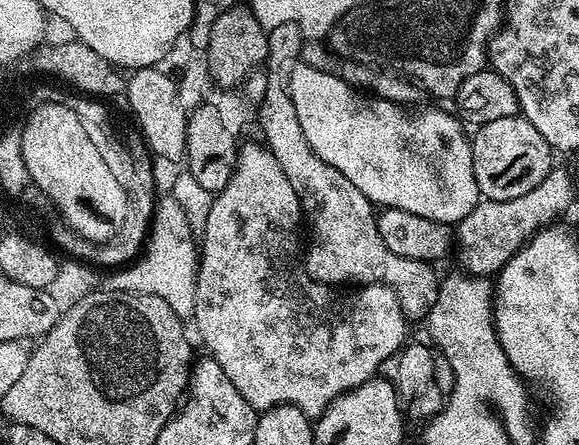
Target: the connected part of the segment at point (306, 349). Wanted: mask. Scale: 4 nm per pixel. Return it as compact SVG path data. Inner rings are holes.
M265 143L242 144L238 149L238 160L234 164L234 172L230 180L222 187L221 192L211 199L206 222L200 229L200 255L198 257L198 281L196 282L196 302L192 323L198 327L202 340L206 343L205 351L220 362L220 370L228 374L232 386L256 410L275 408L278 404L295 404L304 415L317 418L341 392L360 386L371 379L379 371L381 364L389 356L398 352L407 343L406 324L408 318L402 313L396 294L383 284L364 284L353 290L335 290L331 285L316 282L306 273L303 260L304 248L298 245L298 227L303 227L304 213L298 200L296 190L292 190L292 182L280 170L280 162L271 154Z

